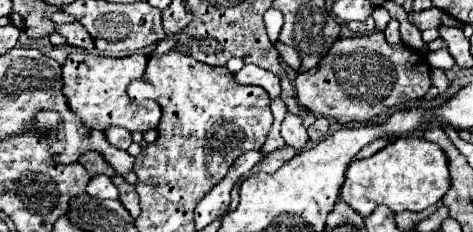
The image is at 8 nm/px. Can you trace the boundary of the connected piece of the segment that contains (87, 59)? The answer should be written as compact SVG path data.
M69 53L65 65L63 65L63 95L67 99L67 107L71 107L77 117L81 117L83 125L89 129L105 131L111 125L125 127L127 131L149 131L157 129L161 119L161 107L147 99L141 103L135 103L127 97L127 85L133 79L143 77L147 65L145 55L131 55L131 57L101 57L91 53Z

